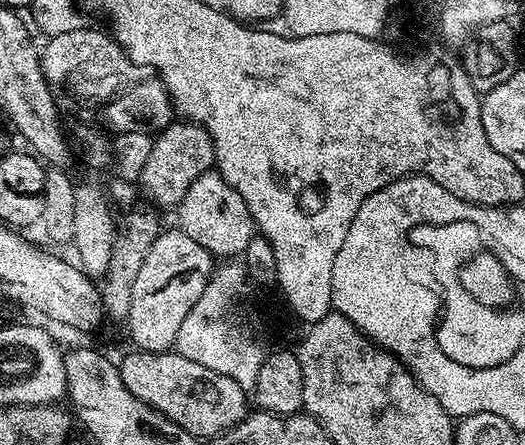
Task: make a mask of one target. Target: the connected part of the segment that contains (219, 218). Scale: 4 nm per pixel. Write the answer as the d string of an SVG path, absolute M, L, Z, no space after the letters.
M214 169L195 177L195 182L187 193L183 193L183 201L175 208L176 226L191 241L203 245L214 257L241 257L255 234L255 224L251 217L251 209L247 209L247 201L223 181L221 172Z

